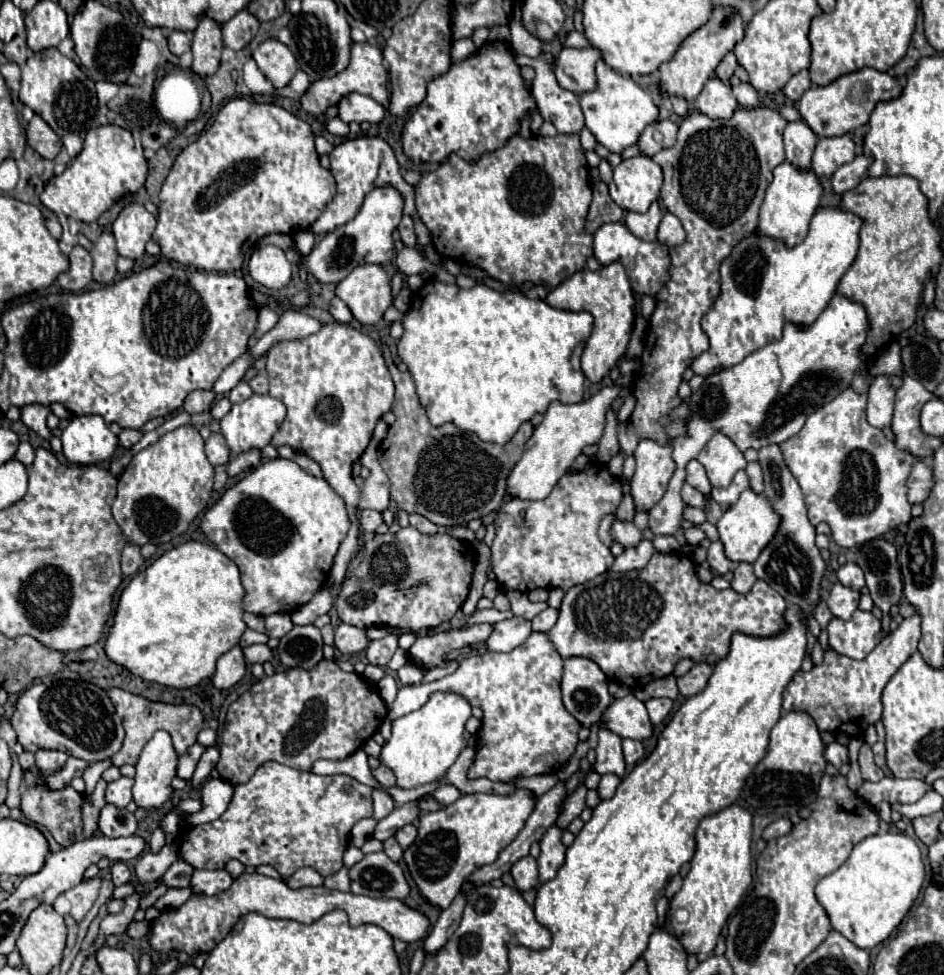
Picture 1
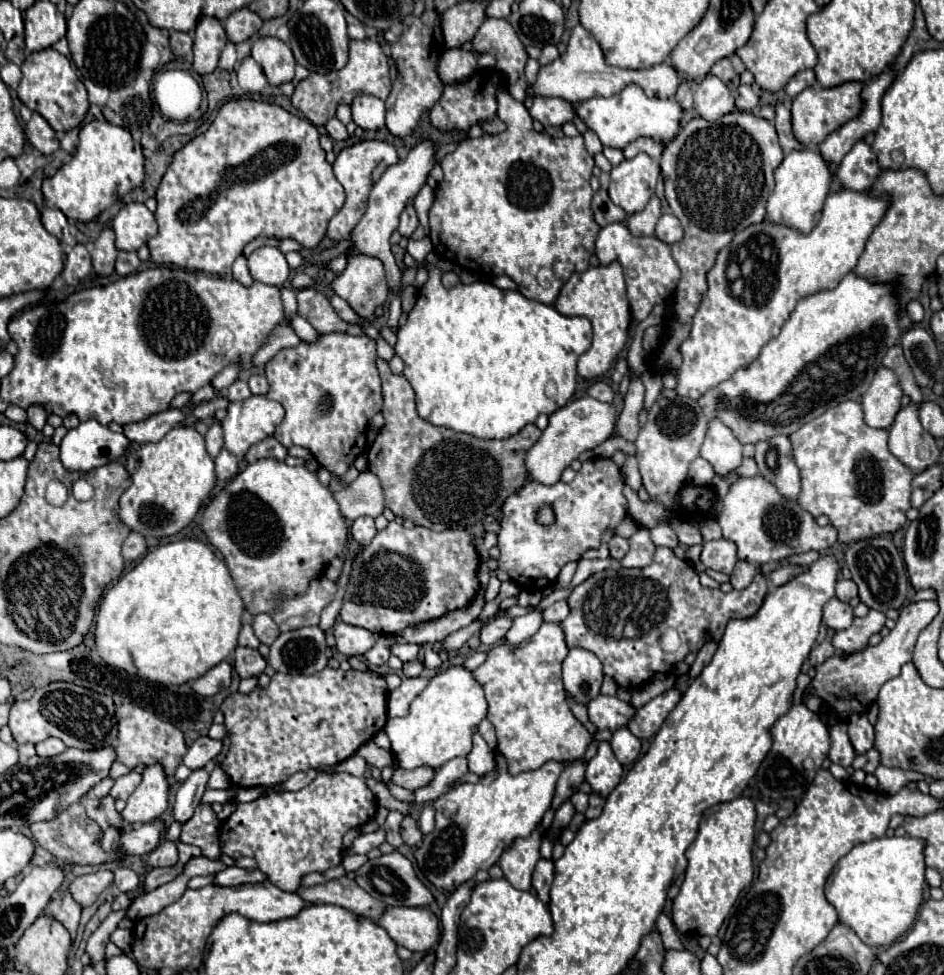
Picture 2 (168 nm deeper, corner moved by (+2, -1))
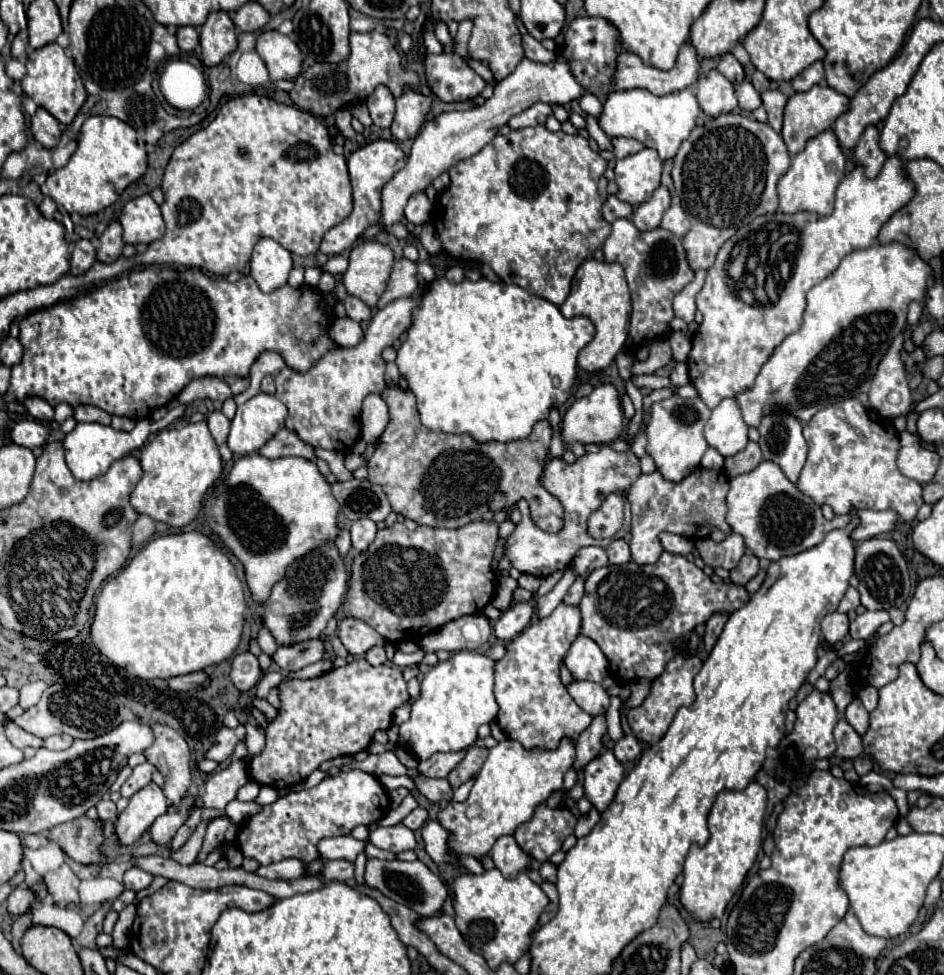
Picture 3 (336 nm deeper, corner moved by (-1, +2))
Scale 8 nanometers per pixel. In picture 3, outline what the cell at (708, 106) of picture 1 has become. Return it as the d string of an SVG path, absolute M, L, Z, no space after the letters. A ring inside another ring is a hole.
M710 70L708 74L700 76L694 90L700 108L712 118L734 112L738 106L734 86L718 70Z

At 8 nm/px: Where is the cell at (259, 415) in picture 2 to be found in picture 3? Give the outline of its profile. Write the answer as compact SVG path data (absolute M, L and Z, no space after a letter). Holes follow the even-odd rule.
M256 394L242 406L232 420L228 446L236 456L258 452L278 430L284 428L286 406L272 394Z

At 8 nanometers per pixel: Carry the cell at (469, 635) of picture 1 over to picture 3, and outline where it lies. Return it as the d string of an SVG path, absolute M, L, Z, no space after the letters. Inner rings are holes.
M512 604L512 608L508 608L508 610L504 610L502 612L502 616L494 622L494 636L498 638L498 640L504 640L504 642L508 642L508 640L512 640L514 636L518 636L528 624L530 624L530 620L532 620L532 616L534 616L534 606L532 604Z

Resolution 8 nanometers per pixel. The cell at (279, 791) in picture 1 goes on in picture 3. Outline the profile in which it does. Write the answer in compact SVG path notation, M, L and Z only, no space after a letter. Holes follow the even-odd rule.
M348 770L336 776L326 776L318 786L302 788L298 792L288 792L286 796L280 796L274 804L262 806L258 814L250 816L248 820L240 824L236 846L246 858L252 858L262 866L268 866L286 858L302 858L302 862L314 862L314 858L322 858L318 854L318 842L322 838L350 834L350 830L358 824L370 826L372 822L378 822L380 818L384 818L388 810L390 810L390 800L382 784L372 774L366 774L362 770Z

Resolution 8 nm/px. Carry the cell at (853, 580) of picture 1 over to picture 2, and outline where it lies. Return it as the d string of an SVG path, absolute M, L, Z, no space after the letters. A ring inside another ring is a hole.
M841 579L839 583L837 583L837 599L839 601L849 601L849 599L853 599L853 597L857 597L857 585L849 579L849 581L845 581L845 579Z

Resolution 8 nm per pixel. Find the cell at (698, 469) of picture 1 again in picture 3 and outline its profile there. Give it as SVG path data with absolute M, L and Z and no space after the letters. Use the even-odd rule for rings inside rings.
M708 448L702 456L702 462L700 462L702 468L708 468L708 470L720 470L724 466L724 458L714 450L714 448Z

